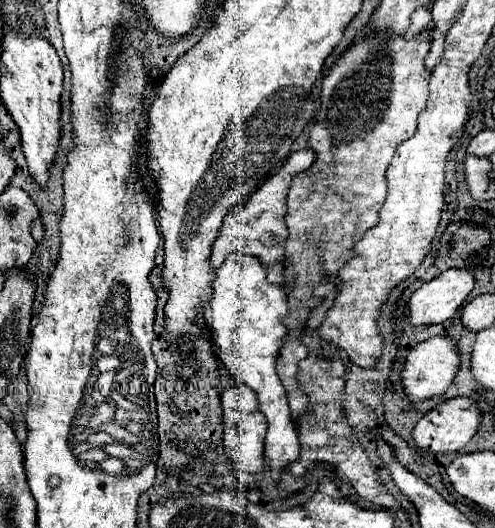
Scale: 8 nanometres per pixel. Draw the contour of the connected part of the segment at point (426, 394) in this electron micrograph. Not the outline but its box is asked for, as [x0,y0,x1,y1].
[401,336,461,402]

